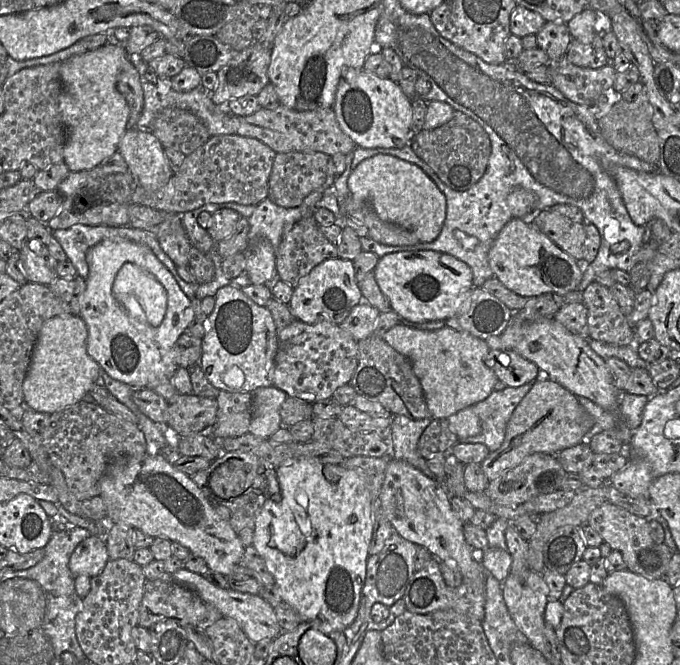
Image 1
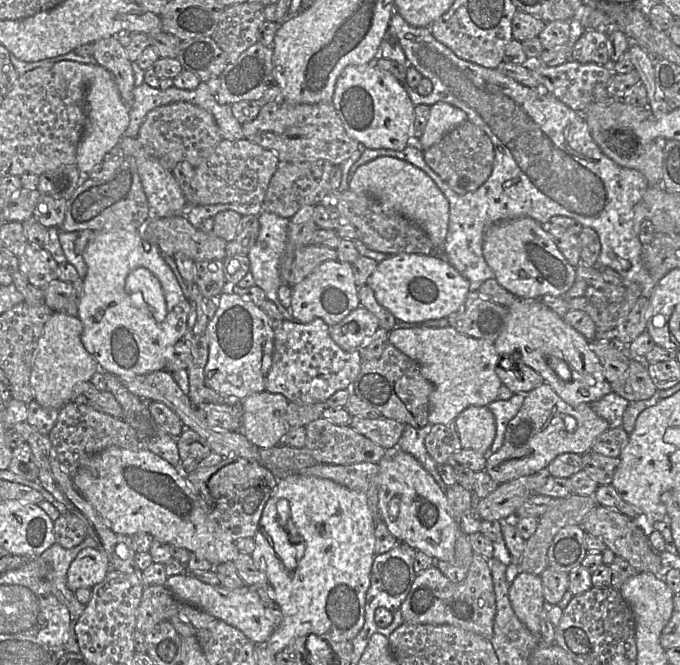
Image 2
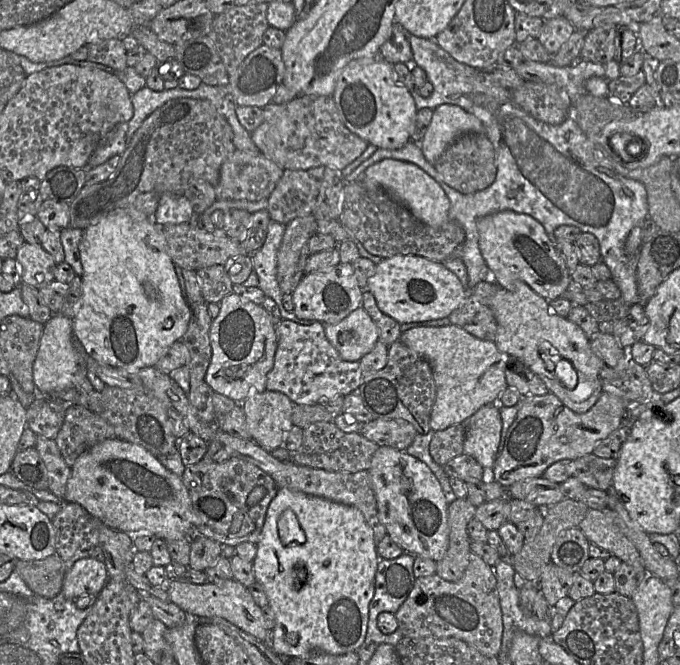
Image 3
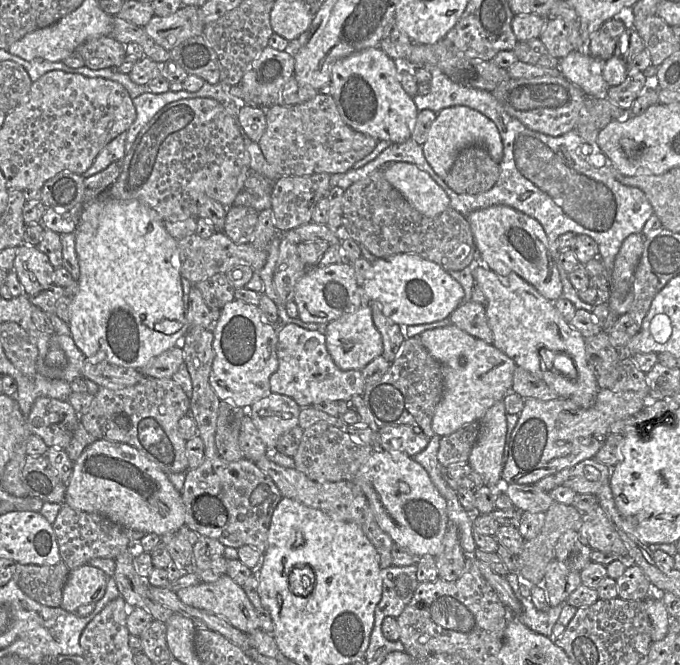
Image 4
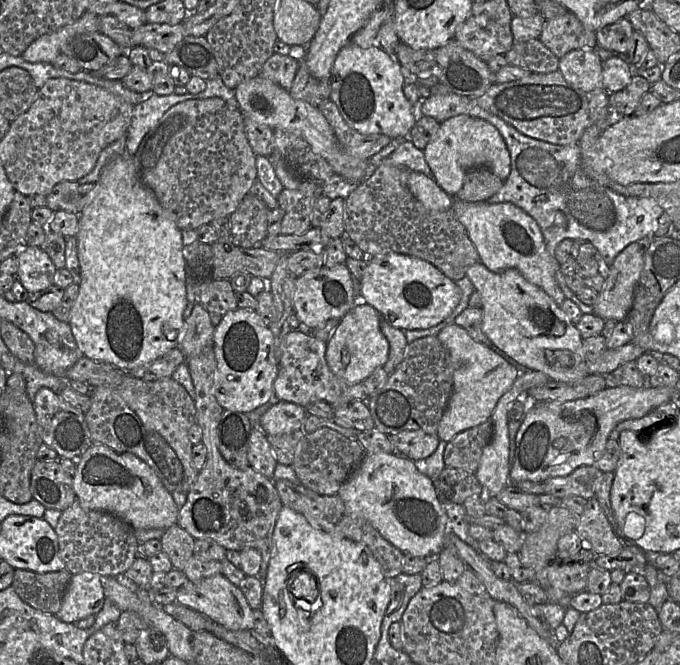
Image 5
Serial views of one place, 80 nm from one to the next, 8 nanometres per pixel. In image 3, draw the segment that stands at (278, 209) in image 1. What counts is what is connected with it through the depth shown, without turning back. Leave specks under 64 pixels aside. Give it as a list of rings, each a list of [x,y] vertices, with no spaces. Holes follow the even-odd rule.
[[[272,220],[269,222],[266,240],[263,246],[251,256],[253,270],[258,276],[258,287],[264,292],[265,296],[275,301],[282,319],[291,320],[302,325],[309,325],[313,321],[299,319],[295,313],[287,311],[283,306],[283,293],[277,281],[277,255],[285,229],[286,226],[281,223]]]

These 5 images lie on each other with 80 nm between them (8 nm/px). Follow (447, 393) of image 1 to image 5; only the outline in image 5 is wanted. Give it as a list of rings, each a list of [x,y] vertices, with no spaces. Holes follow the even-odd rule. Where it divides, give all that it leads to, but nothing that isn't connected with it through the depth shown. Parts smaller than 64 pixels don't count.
[[[446,325],[437,338],[449,351],[455,368],[452,394],[436,434],[440,440],[448,443],[458,433],[490,420],[498,400],[512,387],[520,372],[495,351],[472,339],[458,325]]]

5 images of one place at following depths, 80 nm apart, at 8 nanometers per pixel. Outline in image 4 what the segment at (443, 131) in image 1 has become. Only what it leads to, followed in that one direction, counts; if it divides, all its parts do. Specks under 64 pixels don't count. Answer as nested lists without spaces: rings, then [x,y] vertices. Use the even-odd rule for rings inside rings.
[[[479,145],[462,149],[444,182],[457,194],[475,195],[490,190],[499,179],[500,168]]]

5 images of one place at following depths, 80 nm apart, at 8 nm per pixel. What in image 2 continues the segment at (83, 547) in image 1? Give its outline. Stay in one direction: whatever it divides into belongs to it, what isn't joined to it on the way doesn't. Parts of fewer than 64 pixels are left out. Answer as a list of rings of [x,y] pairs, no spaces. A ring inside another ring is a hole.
[[[96,548],[82,549],[71,562],[67,573],[67,585],[75,592],[100,583],[110,569],[108,558]]]

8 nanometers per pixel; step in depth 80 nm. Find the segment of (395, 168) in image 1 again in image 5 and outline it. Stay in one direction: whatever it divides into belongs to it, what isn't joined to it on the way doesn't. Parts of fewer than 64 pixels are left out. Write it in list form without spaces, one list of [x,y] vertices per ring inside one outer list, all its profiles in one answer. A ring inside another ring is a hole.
[[[407,171],[407,186],[414,197],[431,211],[446,211],[454,198],[448,195],[434,179],[416,171]]]

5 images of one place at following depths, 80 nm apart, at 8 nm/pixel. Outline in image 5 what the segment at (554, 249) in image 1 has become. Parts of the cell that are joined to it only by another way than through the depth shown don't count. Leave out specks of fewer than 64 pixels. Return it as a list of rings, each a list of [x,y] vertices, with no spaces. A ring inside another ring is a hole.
[[[454,199],[451,206],[474,244],[480,262],[494,273],[517,269],[531,284],[541,288],[558,306],[565,296],[560,289],[552,257],[537,222],[518,206],[509,203],[467,202]]]

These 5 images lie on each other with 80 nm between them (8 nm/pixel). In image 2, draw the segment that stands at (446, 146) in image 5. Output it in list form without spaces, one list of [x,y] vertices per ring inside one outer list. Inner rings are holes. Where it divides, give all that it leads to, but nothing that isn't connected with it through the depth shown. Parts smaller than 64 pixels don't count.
[[[437,102],[430,106],[429,117],[424,132],[416,144],[424,151],[438,143],[442,137],[468,120],[467,114],[449,103]]]

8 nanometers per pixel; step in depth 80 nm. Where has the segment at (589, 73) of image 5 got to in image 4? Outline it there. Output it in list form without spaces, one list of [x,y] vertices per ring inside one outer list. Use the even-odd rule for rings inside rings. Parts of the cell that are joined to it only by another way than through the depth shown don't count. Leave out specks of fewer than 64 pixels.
[[[580,50],[570,52],[560,59],[561,74],[579,87],[586,96],[605,97],[608,85],[602,75],[602,63]]]

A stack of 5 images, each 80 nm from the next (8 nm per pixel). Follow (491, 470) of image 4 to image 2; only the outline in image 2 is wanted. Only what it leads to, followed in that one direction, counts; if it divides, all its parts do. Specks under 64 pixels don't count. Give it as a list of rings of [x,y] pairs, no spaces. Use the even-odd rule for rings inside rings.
[[[469,406],[456,417],[454,423],[462,448],[487,456],[496,435],[495,416],[489,408]]]

